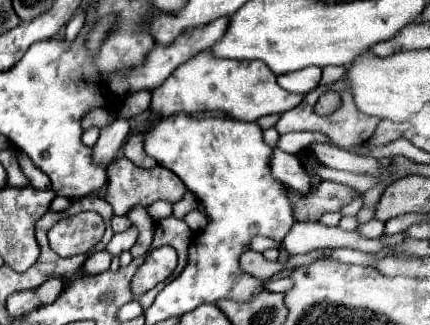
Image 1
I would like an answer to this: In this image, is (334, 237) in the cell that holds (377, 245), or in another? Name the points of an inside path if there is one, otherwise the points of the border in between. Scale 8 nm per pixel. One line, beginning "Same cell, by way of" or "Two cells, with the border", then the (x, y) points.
Same cell, by way of (356, 243)

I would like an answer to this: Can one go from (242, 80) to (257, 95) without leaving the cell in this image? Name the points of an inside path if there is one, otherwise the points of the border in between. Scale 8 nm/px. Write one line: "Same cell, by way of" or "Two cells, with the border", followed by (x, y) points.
Same cell, by way of (251, 88)

